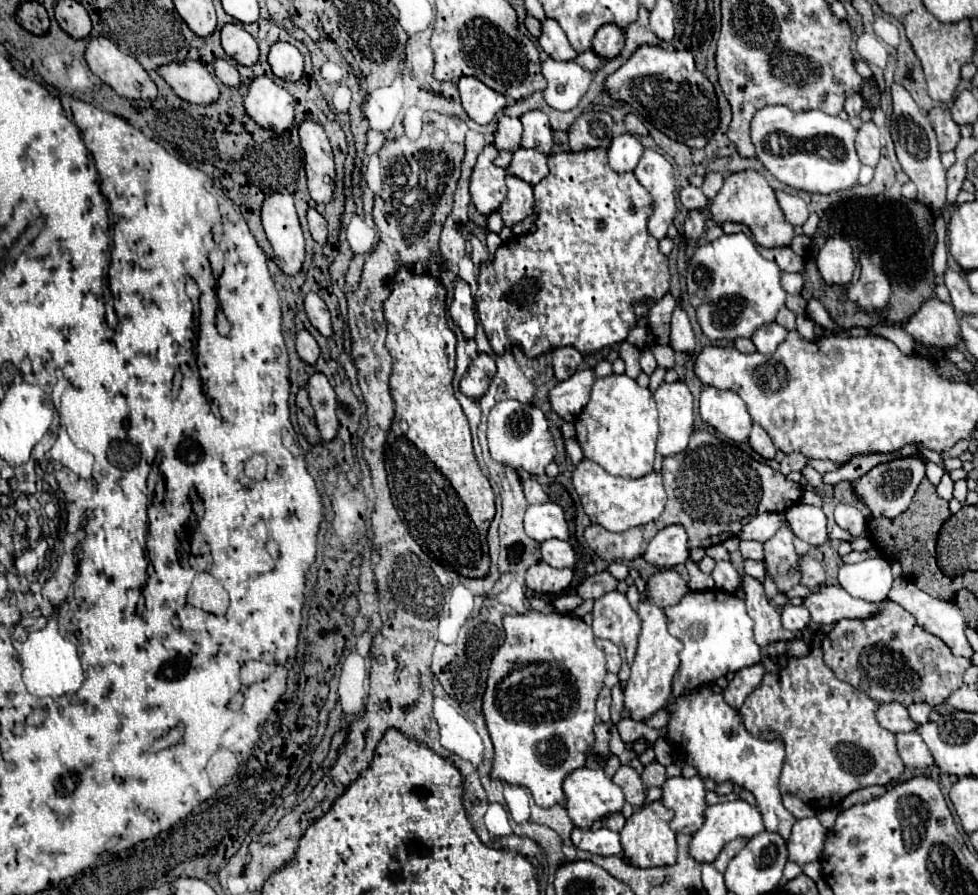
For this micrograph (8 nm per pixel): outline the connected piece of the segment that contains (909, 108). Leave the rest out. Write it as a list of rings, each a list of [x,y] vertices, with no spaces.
[[[893,83],[891,87],[893,95],[893,115],[891,115],[891,135],[897,151],[897,159],[903,167],[903,171],[909,175],[909,179],[917,185],[919,193],[917,199],[925,203],[929,209],[939,211],[945,205],[945,193],[947,193],[947,169],[941,165],[939,149],[937,149],[937,137],[935,131],[927,119],[927,113],[919,109],[919,105],[913,101],[909,91],[903,85]]]

